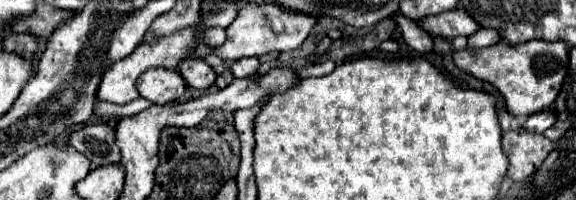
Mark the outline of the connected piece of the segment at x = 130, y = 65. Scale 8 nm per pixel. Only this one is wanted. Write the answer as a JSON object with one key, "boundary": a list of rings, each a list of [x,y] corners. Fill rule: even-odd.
{"boundary":[[[182,29],[182,31],[176,31],[174,35],[158,39],[154,43],[140,43],[134,49],[134,53],[130,53],[126,59],[114,63],[110,69],[106,69],[106,73],[102,75],[100,89],[98,89],[98,99],[112,101],[118,105],[126,105],[126,103],[134,101],[140,95],[136,89],[138,77],[150,67],[176,67],[180,63],[180,57],[184,57],[184,49],[188,49],[188,45],[192,45],[192,37],[196,37],[200,33],[202,31],[198,31],[198,29]]]}

